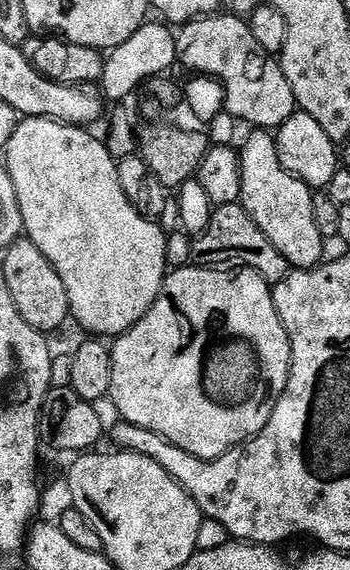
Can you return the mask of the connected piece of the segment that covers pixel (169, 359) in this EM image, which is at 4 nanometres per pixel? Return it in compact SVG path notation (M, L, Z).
M189 263L183 268L173 268L171 272L167 274L162 283L162 287L158 291L158 295L154 299L154 303L146 311L144 318L139 321L137 325L131 325L126 332L120 334L119 337L115 338L114 344L111 346L112 350L112 370L110 371L110 387L108 388L110 394L110 402L121 413L123 420L130 425L137 425L138 427L146 427L146 431L154 431L158 435L162 435L170 443L174 443L178 447L182 447L182 451L186 451L190 455L194 455L198 459L203 461L213 461L215 457L221 457L226 451L230 451L236 445L243 445L249 437L256 436L257 433L262 432L264 425L268 422L268 416L272 413L272 405L270 402L273 400L275 391L283 390L284 384L288 382L288 375L290 372L290 366L292 363L292 350L294 346L292 344L291 337L288 336L287 331L284 329L283 323L280 322L280 316L278 311L274 307L274 299L272 298L272 286L267 281L262 279L262 275L258 275L258 271L253 269L245 269L243 267L205 267L195 263Z

